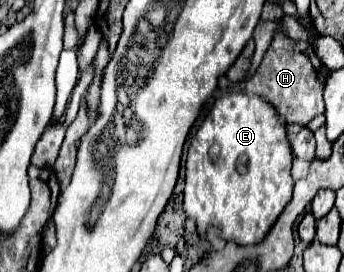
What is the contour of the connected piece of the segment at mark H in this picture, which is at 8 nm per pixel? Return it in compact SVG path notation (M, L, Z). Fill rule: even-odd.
M276 29L274 39L264 55L262 65L246 81L246 91L250 95L266 97L274 107L278 107L280 115L288 123L298 123L300 127L306 127L316 115L324 113L324 101L322 91L326 83L328 71L320 71L322 63L318 61L312 45L308 41L292 41L284 29Z

